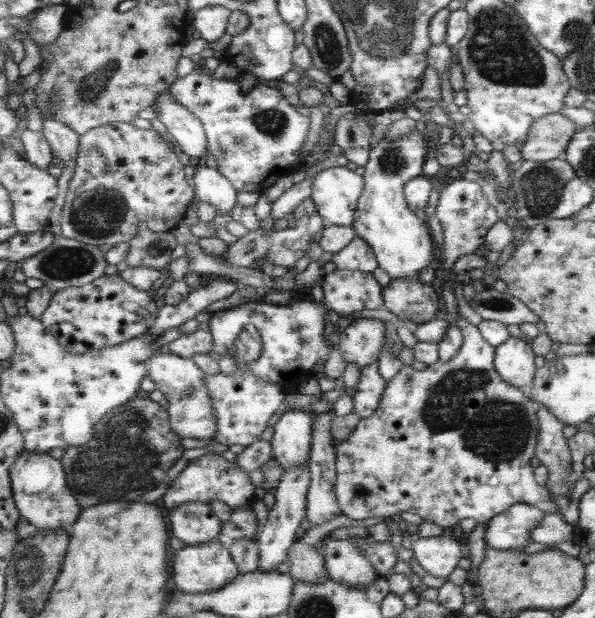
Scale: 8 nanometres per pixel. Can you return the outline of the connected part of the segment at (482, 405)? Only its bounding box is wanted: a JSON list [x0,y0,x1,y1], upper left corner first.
[335,316,557,530]

